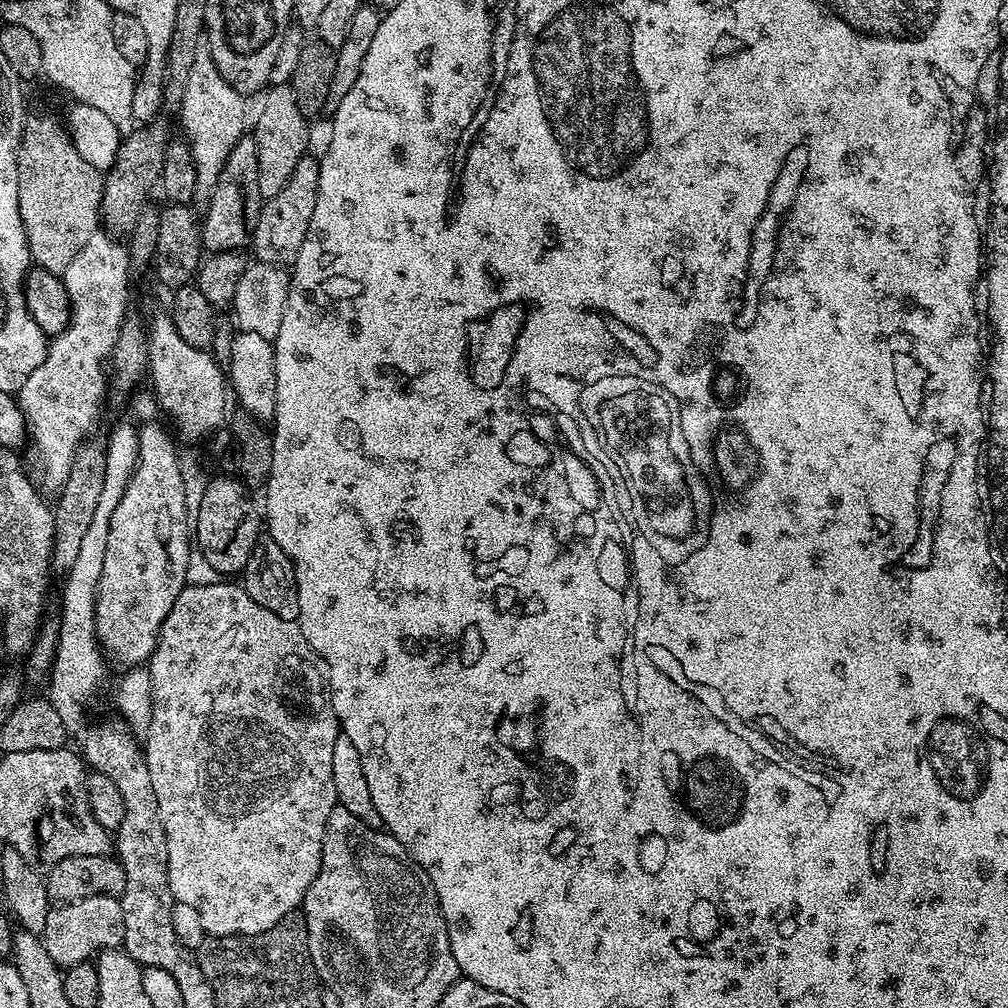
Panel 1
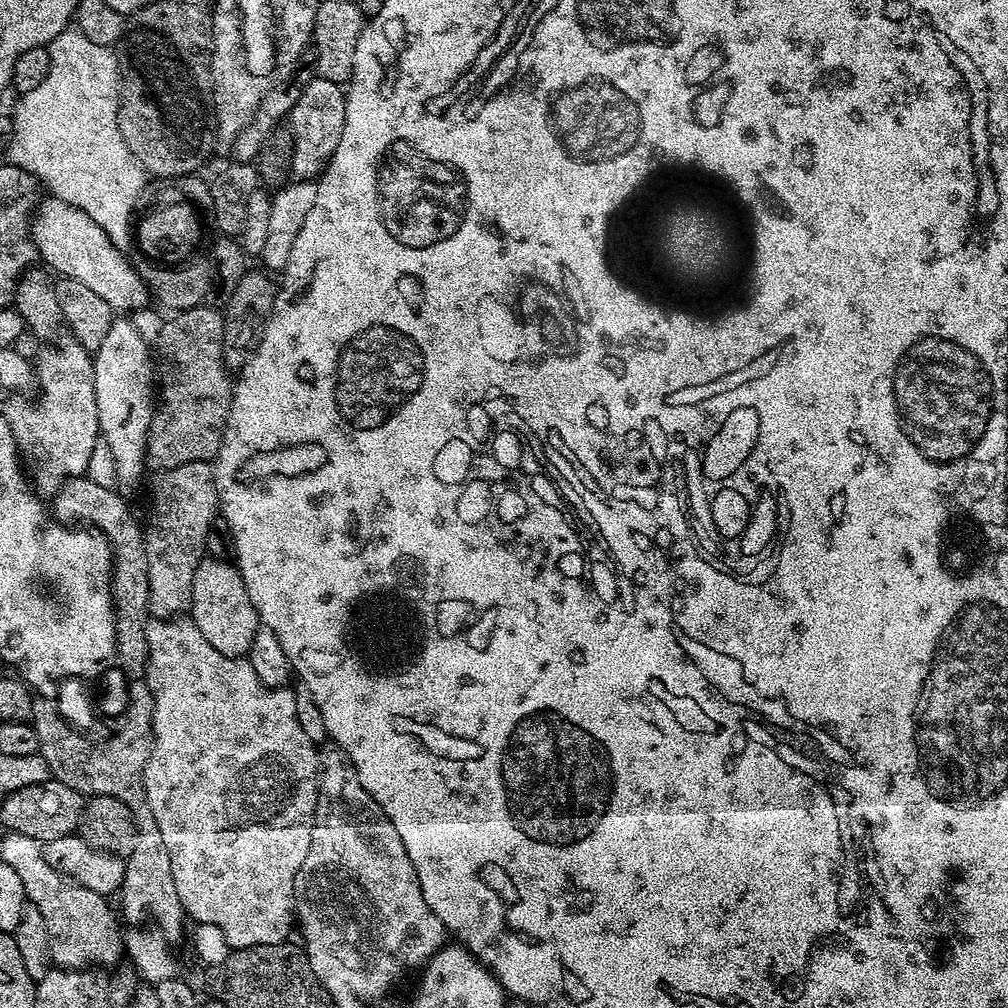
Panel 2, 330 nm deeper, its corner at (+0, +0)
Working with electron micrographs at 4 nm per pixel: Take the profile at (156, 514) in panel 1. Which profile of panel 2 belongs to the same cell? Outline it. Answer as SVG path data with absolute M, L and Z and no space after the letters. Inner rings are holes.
M116 318L113 319L102 346L98 346L92 365L96 371L94 394L98 398L98 426L102 444L109 448L114 458L117 485L121 489L132 488L146 473L146 442L154 411L154 356L149 344L132 325L131 319Z

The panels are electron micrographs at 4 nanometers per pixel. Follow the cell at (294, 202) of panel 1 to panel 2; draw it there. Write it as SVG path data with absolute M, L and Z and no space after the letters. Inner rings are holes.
M313 78L302 90L302 98L294 102L294 110L286 117L292 133L292 171L296 180L315 181L328 167L338 141L342 138L342 126L346 126L346 92L343 87L329 80Z

